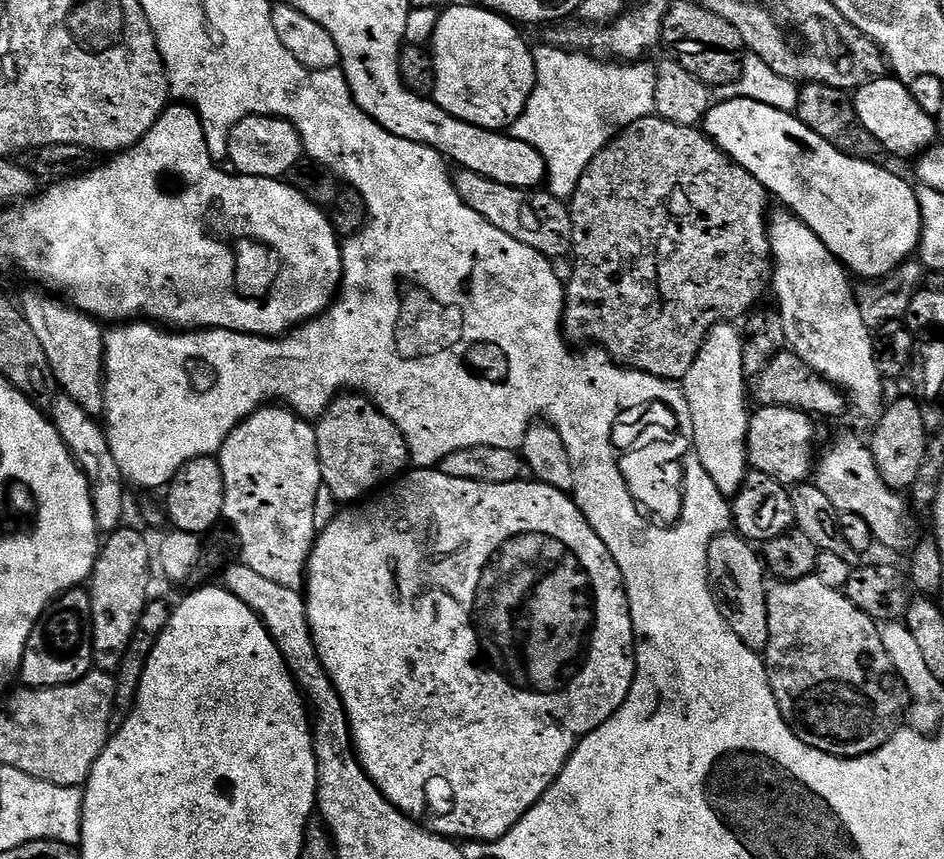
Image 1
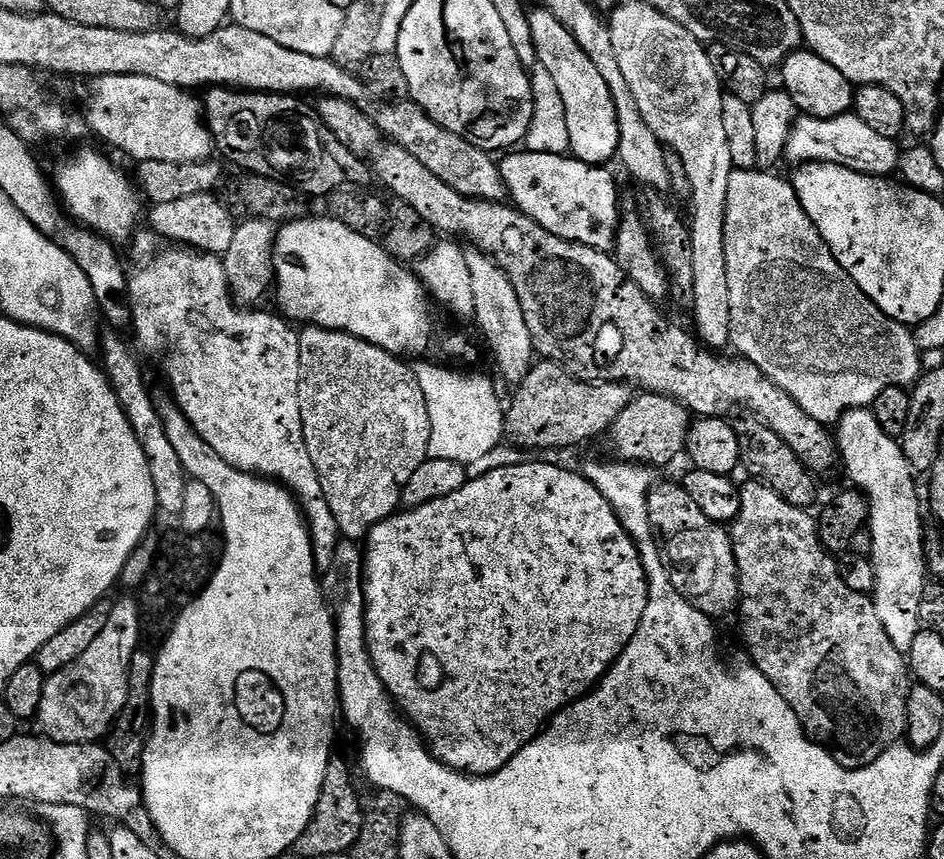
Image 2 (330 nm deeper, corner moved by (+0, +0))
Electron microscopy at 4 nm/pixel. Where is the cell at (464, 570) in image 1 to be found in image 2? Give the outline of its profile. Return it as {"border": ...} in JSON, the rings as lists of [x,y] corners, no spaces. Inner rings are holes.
{"border":[[[508,464],[505,468],[492,468],[489,472],[482,473],[481,476],[473,475],[464,483],[462,490],[454,490],[454,494],[446,494],[446,498],[434,498],[434,502],[426,502],[417,508],[397,511],[385,518],[384,521],[374,525],[366,537],[368,548],[363,549],[364,625],[366,626],[366,638],[368,639],[368,656],[372,659],[372,665],[375,666],[380,681],[384,683],[393,701],[398,705],[399,711],[407,717],[411,727],[426,741],[426,747],[432,753],[432,757],[439,760],[443,767],[453,768],[458,774],[465,776],[496,775],[498,770],[502,770],[512,761],[514,754],[525,751],[528,745],[543,733],[546,725],[553,717],[565,711],[568,705],[575,704],[577,700],[589,695],[599,685],[600,681],[607,677],[609,668],[616,663],[619,656],[624,655],[626,646],[634,638],[634,634],[640,630],[642,614],[646,614],[648,609],[650,593],[650,581],[644,573],[644,560],[636,548],[636,541],[630,538],[630,534],[626,534],[626,530],[614,514],[610,502],[606,502],[606,498],[602,498],[600,491],[591,484],[587,476],[579,471],[576,472],[571,472],[568,468],[559,468],[556,464]]]}

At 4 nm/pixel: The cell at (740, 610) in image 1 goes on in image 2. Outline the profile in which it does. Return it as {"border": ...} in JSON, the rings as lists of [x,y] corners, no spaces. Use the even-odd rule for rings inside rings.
{"border":[[[677,481],[653,485],[648,494],[648,513],[650,526],[660,546],[660,560],[668,571],[666,579],[674,582],[674,590],[682,594],[682,598],[686,598],[686,602],[693,604],[703,616],[717,618],[716,616],[726,615],[731,608],[733,611],[740,603],[740,575],[729,529],[706,518],[706,514],[702,514],[702,509],[691,500],[690,494],[686,494],[684,486]]]}

